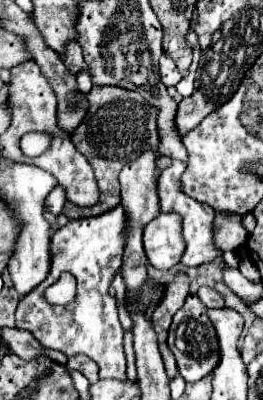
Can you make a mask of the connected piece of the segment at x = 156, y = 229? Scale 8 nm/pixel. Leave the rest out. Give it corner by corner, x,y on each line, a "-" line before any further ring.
159,214
143,232
145,254
155,268
171,268
181,260
185,242
181,236
181,218
177,214

